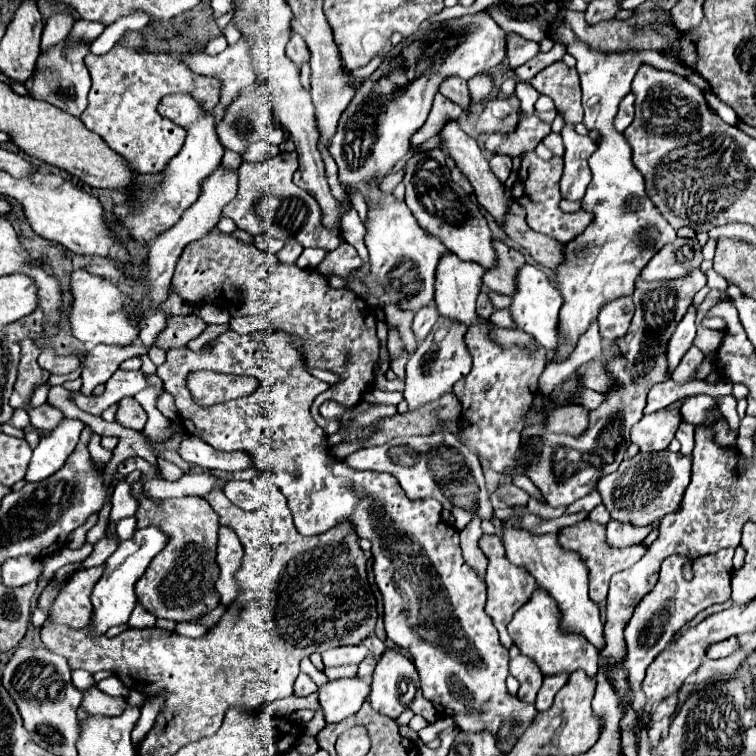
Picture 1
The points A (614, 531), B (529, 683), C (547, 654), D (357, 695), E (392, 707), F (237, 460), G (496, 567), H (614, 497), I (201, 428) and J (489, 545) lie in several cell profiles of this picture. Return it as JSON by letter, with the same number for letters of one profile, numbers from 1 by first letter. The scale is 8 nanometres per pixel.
{"A":1,"B":2,"C":3,"D":4,"E":5,"F":6,"G":7,"H":8,"I":9,"J":7}

